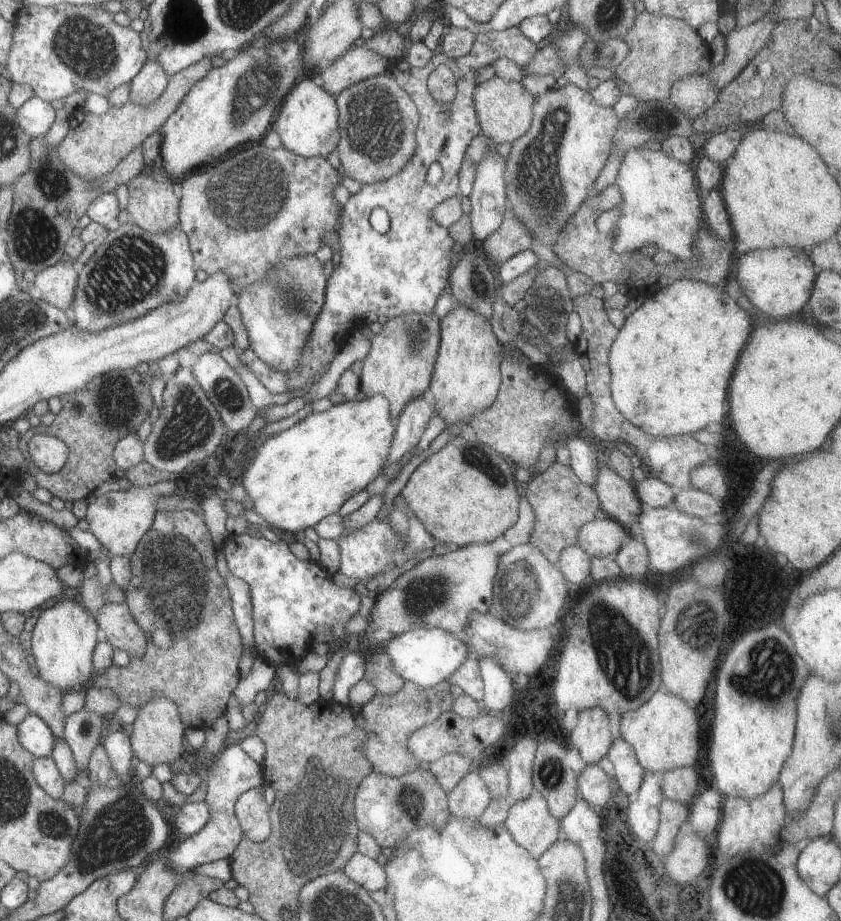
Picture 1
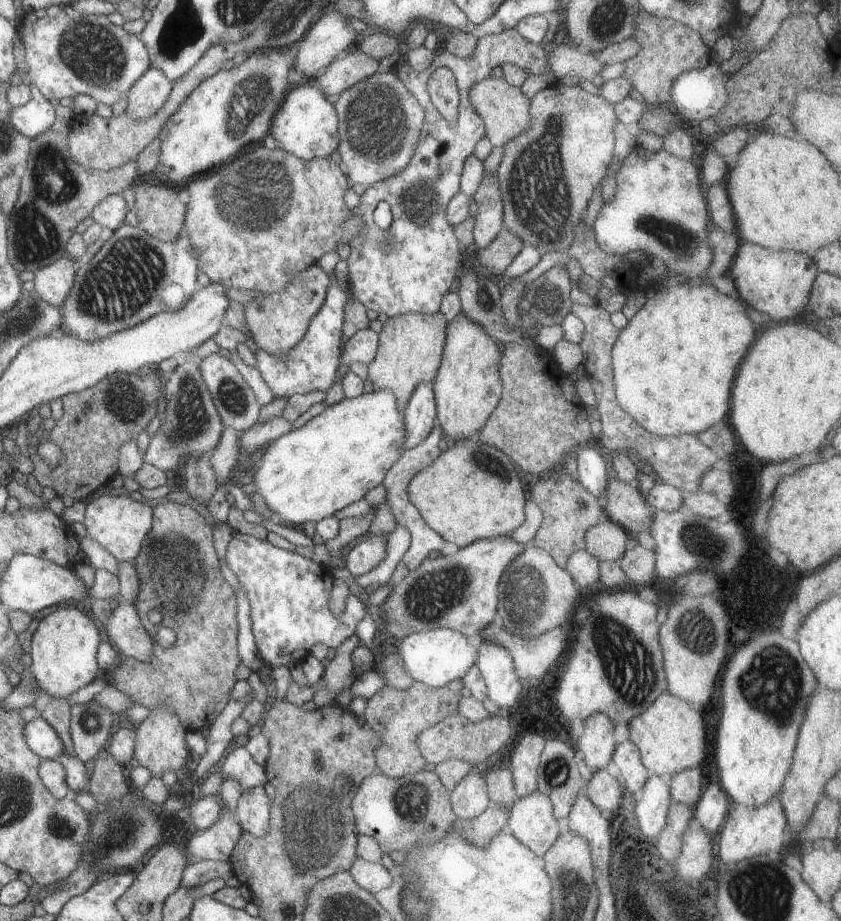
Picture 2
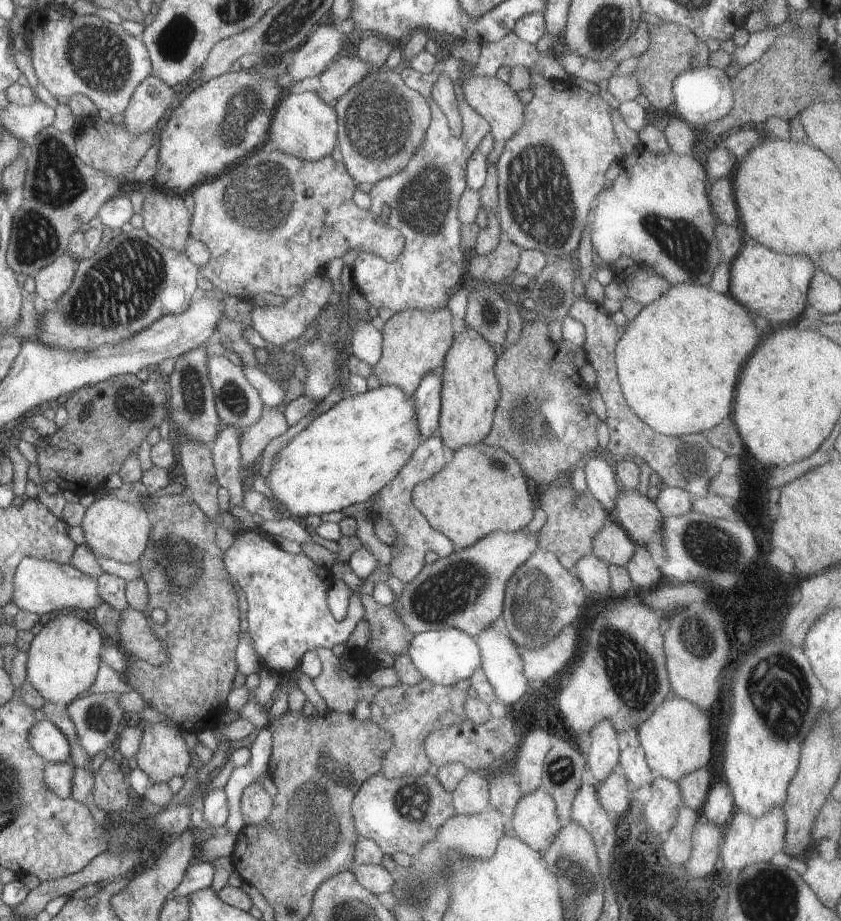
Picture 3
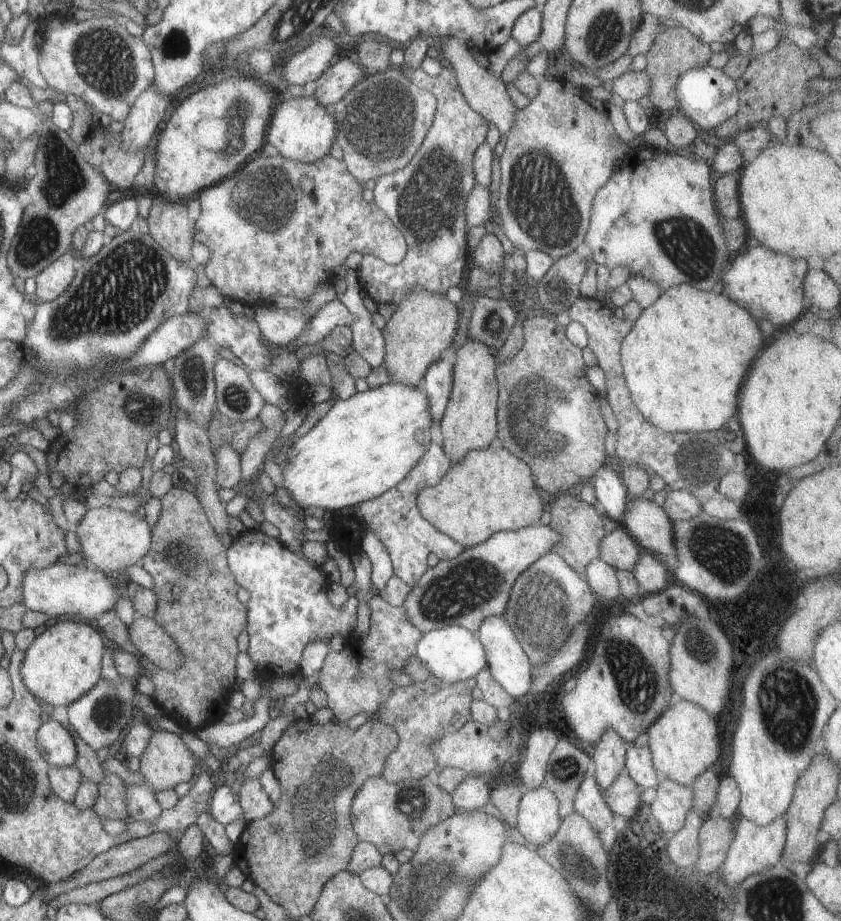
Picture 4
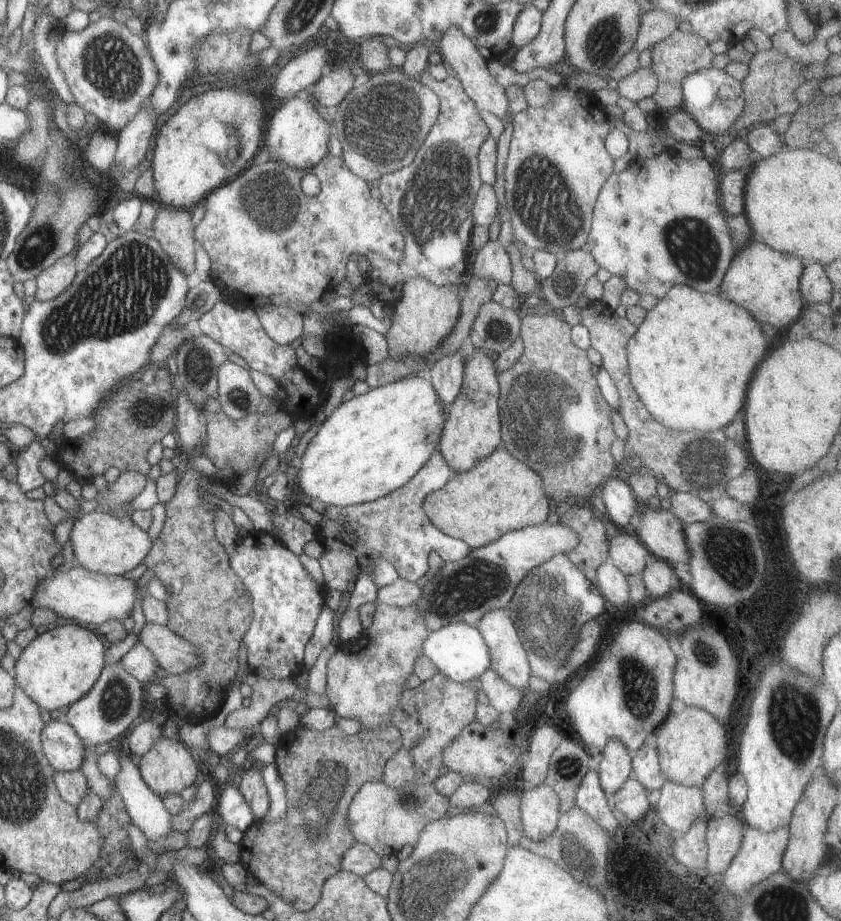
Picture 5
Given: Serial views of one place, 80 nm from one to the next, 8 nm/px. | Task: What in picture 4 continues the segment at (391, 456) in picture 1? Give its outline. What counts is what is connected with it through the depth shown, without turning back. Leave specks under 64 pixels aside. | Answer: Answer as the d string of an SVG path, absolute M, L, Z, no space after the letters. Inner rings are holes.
M440 359L428 367L421 382L421 389L428 395L433 425L438 425L450 402L454 384L455 364Z

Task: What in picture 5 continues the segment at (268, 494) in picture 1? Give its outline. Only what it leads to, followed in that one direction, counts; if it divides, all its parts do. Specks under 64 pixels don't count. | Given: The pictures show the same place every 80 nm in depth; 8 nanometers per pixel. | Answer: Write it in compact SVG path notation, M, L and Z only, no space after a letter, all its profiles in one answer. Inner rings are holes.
M412 375L375 389L366 394L354 395L332 412L321 424L309 446L298 449L296 464L299 473L295 478L298 492L325 505L347 507L372 502L404 486L437 450L443 435L447 413L433 387L432 381Z

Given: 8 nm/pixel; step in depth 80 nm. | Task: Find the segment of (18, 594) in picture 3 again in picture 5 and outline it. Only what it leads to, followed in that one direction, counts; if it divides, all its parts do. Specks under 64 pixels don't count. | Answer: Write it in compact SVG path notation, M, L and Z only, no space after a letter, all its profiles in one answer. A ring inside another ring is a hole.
M74 566L69 572L57 573L54 577L42 580L37 585L37 594L30 606L53 610L61 622L66 622L67 619L67 622L78 623L80 627L99 628L107 621L125 621L131 616L139 591L141 599L146 594L145 586L139 590L136 582L137 580L125 578L123 575L103 575Z

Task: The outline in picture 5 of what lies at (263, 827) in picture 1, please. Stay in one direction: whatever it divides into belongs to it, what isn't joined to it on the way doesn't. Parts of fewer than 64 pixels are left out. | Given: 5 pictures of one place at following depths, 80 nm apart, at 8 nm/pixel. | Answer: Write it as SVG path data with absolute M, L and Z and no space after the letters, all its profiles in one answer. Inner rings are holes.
M260 765L253 766L243 774L238 788L250 805L254 816L257 820L262 820L269 809L271 800L262 778Z

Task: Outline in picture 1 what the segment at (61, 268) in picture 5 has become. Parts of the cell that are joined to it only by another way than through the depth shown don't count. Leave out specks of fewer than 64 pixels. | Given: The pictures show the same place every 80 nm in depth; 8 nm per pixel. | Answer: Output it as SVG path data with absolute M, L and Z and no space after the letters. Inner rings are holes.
M66 258L58 261L56 264L41 270L35 274L35 281L31 284L40 290L40 299L45 300L48 304L54 305L59 309L65 310L70 308L74 298L74 288L76 288L76 270L72 262L66 262Z

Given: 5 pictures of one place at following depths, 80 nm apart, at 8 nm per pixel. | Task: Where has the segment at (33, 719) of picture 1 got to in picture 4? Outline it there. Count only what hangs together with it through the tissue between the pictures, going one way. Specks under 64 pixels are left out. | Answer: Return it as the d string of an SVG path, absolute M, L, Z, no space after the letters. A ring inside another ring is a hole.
M58 721L42 723L37 730L37 744L45 760L57 767L74 767L78 758L77 746L70 728Z

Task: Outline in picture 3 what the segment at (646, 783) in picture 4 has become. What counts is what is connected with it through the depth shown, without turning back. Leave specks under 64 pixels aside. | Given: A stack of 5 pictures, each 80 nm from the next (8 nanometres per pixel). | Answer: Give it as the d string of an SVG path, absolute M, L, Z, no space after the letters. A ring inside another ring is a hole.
M624 732L624 736L618 736L618 738L624 738L624 742L628 742L624 748L622 748L622 756L620 756L620 766L624 768L625 776L628 782L632 782L632 786L644 786L645 784L652 784L655 775L652 774L646 760L645 750L634 740L634 732Z

